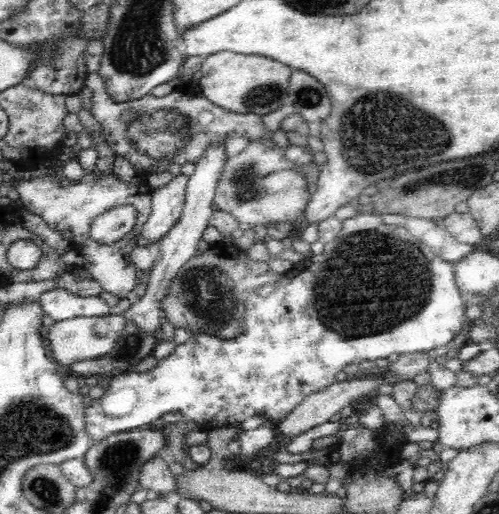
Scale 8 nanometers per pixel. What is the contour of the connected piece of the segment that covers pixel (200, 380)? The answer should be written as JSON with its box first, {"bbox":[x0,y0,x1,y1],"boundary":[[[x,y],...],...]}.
{"bbox":[86,213,466,443],"boundary":[[[356,213],[354,219],[344,221],[344,229],[342,235],[336,237],[334,241],[330,241],[326,245],[326,251],[320,255],[312,255],[310,259],[296,259],[294,269],[290,269],[288,273],[282,275],[280,281],[270,283],[260,287],[258,291],[254,291],[248,301],[246,301],[246,319],[244,319],[244,333],[236,339],[230,341],[220,341],[218,335],[210,335],[210,333],[194,333],[186,343],[176,345],[176,349],[166,355],[164,359],[158,361],[156,367],[152,367],[150,371],[144,373],[116,373],[110,375],[104,381],[104,395],[100,399],[88,399],[86,405],[86,435],[88,439],[92,439],[92,443],[106,439],[108,435],[116,435],[116,433],[124,433],[124,431],[134,431],[134,429],[142,429],[142,427],[150,427],[154,421],[162,419],[168,413],[182,413],[186,421],[192,421],[192,425],[200,431],[212,431],[216,427],[228,427],[228,423],[242,423],[248,417],[262,417],[266,421],[282,421],[284,417],[288,417],[308,395],[326,389],[330,383],[336,383],[336,375],[340,371],[344,371],[346,365],[350,363],[362,363],[364,359],[368,361],[376,361],[376,359],[386,359],[392,353],[398,355],[406,355],[406,353],[428,353],[430,349],[446,349],[446,345],[450,345],[466,327],[466,301],[458,281],[456,281],[456,267],[450,267],[446,263],[442,263],[436,253],[424,245],[418,237],[414,237],[408,229],[404,227],[394,227],[394,225],[384,225],[380,221],[380,217],[376,215],[360,215]]]}

